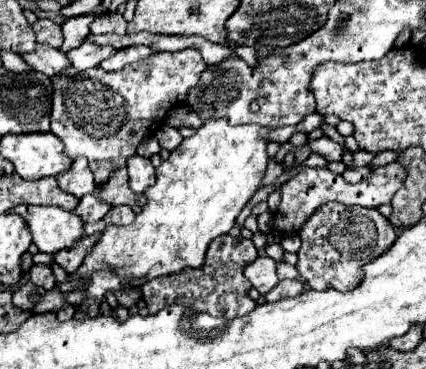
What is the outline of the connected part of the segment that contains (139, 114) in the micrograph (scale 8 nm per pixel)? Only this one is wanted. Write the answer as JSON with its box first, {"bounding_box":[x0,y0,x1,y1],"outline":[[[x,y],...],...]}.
{"bounding_box":[51,50,207,184],"outline":[[[181,50],[181,52],[157,52],[145,64],[129,66],[119,72],[105,72],[101,66],[79,72],[75,76],[53,76],[53,110],[51,110],[51,132],[65,144],[67,156],[71,160],[85,156],[89,160],[91,172],[95,174],[95,182],[103,184],[111,176],[111,172],[125,168],[129,156],[135,154],[137,146],[153,134],[153,124],[163,124],[167,112],[181,100],[187,102],[187,92],[199,84],[199,76],[207,70],[201,54],[197,50]]]}

